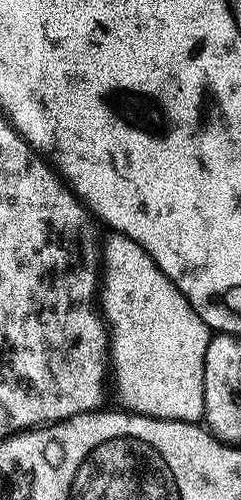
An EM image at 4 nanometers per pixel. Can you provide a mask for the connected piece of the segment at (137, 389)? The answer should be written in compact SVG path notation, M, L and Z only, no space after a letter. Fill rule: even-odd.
M111 232L108 235L107 243L104 246L102 243L101 246L101 285L97 290L97 306L109 331L109 370L111 374L115 373L115 394L119 397L120 402L118 405L124 411L144 414L150 418L168 418L174 422L198 423L203 418L205 408L205 352L211 343L213 331L203 323L201 316L197 316L197 312L193 312L187 297L172 284L169 276L165 276L165 272L161 272L161 268L157 268L157 264L151 259L149 252L141 248L141 244L137 244L124 234Z

